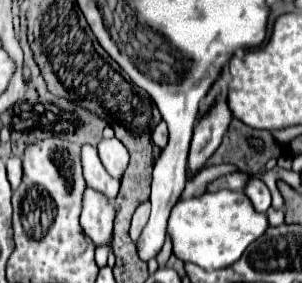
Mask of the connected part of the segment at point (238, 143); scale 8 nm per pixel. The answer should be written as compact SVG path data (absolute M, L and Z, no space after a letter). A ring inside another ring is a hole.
M238 120L230 122L228 132L224 134L224 140L220 144L220 150L208 160L208 164L236 164L242 172L254 176L264 168L264 164L270 158L280 158L282 148L272 138L272 132L254 132L246 124L240 124ZM248 136L258 136L264 142L264 152L254 152L248 144Z

